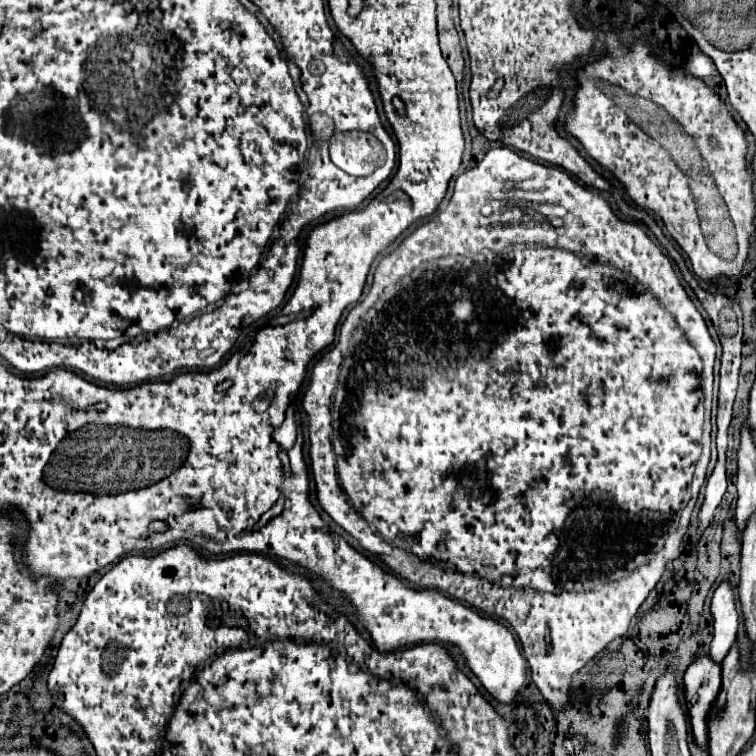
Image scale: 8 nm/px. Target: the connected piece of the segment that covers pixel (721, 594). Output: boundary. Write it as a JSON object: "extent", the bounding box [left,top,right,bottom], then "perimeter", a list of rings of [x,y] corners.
{"extent":[711,582,739,664],"perimeter":[[[723,582],[711,602],[711,616],[713,616],[713,642],[711,642],[711,658],[721,664],[723,658],[729,654],[729,648],[735,642],[737,626],[739,626],[739,614],[733,598],[733,590],[729,582]]]}

